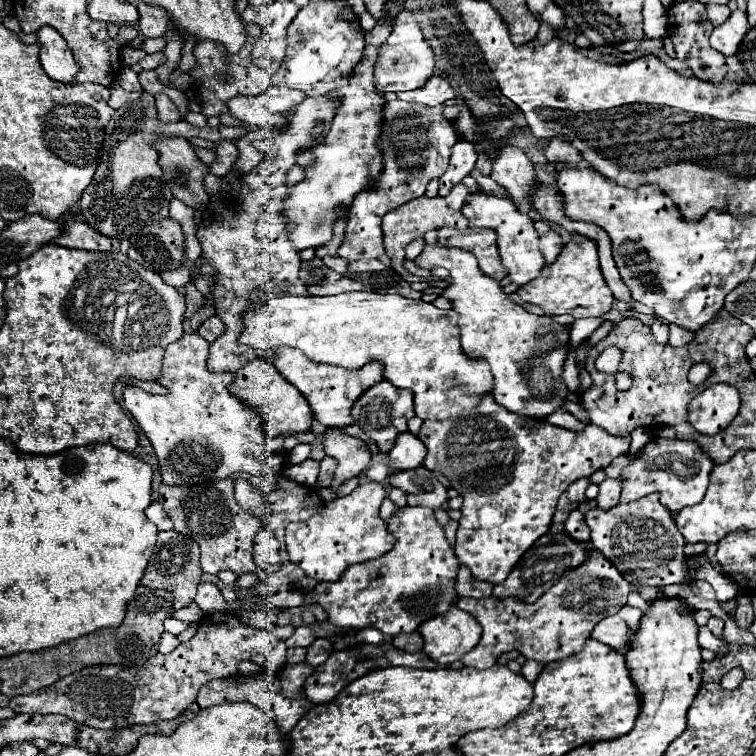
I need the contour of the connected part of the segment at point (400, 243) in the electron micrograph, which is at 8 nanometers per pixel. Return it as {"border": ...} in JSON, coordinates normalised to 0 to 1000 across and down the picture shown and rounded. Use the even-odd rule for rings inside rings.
{"border":[[[556,259],[548,262],[545,267],[537,267],[534,272],[526,272],[521,278],[516,278],[508,288],[505,288],[505,304],[508,304],[508,325],[511,325],[511,339],[519,344],[519,354],[537,370],[537,373],[556,373],[556,368],[545,365],[540,357],[534,357],[532,347],[534,347],[534,328],[537,323],[542,323],[545,317],[550,317],[553,312],[558,312],[566,304],[574,302],[585,302],[585,299],[598,299],[606,304],[619,302],[619,291],[614,288],[611,280],[598,278],[590,265],[585,259],[577,262],[566,262],[566,259]]]}

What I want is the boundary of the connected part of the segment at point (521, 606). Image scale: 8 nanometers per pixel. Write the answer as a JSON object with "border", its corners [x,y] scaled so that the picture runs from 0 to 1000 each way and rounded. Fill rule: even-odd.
{"border":[[[783,733],[757,759],[735,770],[720,788],[714,788],[704,799],[688,796],[683,791],[608,791],[603,802],[630,815],[640,833],[632,854],[627,854],[624,862],[614,865],[608,876],[614,881],[638,886],[653,881],[659,868],[675,860],[685,860],[698,873],[709,873],[714,878],[765,865],[796,815],[802,815],[810,802],[823,799],[820,794],[815,794],[820,788],[815,783],[833,783],[831,767],[810,749],[810,743],[804,743],[804,738],[799,738],[796,733]]]}

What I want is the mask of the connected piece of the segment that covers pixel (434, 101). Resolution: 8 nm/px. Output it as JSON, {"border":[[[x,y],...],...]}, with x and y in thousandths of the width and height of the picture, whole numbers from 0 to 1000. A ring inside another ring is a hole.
{"border":[[[571,101],[558,116],[526,124],[526,130],[537,135],[556,135],[558,140],[585,140],[595,130],[603,130],[603,122],[593,111],[593,106],[587,106],[585,101]]]}

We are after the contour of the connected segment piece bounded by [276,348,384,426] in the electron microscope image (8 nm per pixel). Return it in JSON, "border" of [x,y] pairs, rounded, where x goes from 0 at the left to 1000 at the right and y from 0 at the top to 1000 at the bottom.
{"border":[[[376,460],[376,468],[368,468],[365,484],[368,484],[370,495],[402,521],[402,526],[407,529],[407,534],[413,540],[415,553],[429,563],[466,561],[463,540],[471,532],[471,526],[481,516],[487,516],[489,511],[495,511],[497,505],[503,505],[508,500],[503,479],[487,479],[487,484],[479,484],[476,489],[455,489],[450,484],[413,479],[397,463],[386,463],[386,460]]]}

